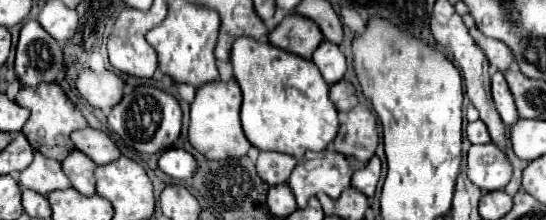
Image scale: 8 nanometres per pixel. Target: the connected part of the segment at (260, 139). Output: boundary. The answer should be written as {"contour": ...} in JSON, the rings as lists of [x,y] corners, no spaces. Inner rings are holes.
{"contour":[[[242,35],[232,45],[230,65],[244,95],[242,127],[254,147],[288,153],[300,161],[306,149],[322,151],[332,143],[340,121],[328,97],[330,87],[312,61]]]}

